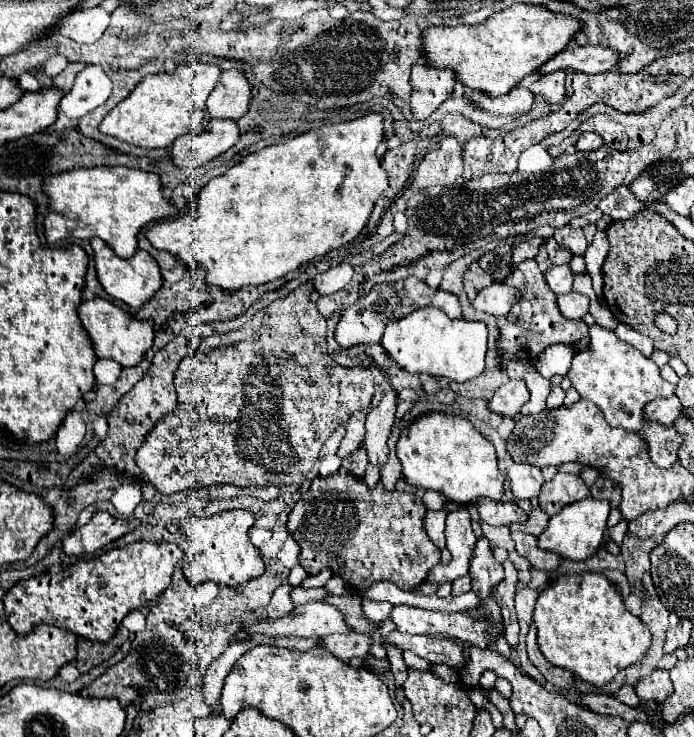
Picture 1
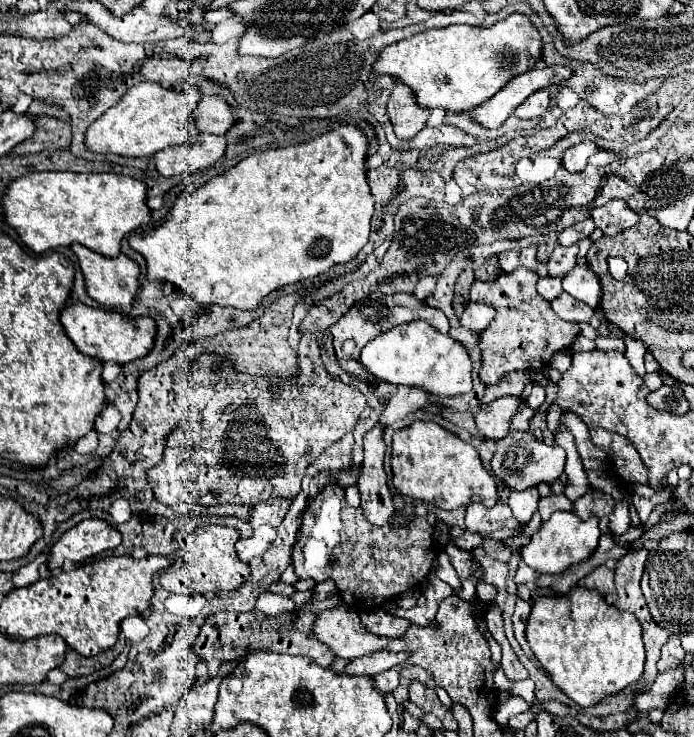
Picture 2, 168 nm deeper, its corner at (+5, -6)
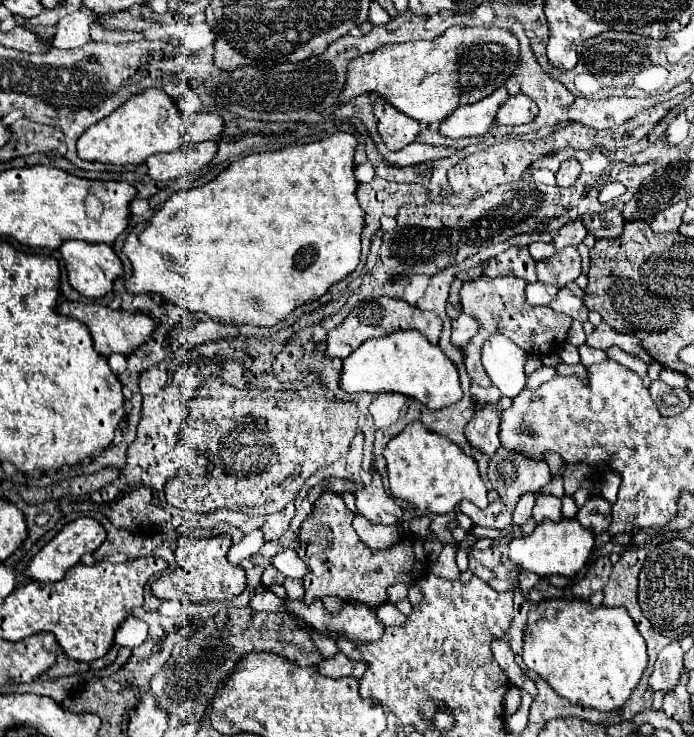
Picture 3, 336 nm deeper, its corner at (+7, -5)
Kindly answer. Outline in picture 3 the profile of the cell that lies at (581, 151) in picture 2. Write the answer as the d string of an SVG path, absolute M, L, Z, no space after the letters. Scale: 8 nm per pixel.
M565 160L557 172L559 186L573 186L581 174L581 164L577 160Z

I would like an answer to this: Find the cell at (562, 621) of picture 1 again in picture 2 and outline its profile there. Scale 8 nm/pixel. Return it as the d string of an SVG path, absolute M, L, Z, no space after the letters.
M575 587L565 595L537 597L527 621L527 643L551 681L577 705L591 707L643 675L645 649L633 613L607 605L597 589Z

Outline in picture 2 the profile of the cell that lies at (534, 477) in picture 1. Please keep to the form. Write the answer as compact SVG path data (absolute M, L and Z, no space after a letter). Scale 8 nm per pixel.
M529 487L525 491L511 491L507 503L513 509L513 515L519 523L529 521L531 515L537 511L537 503L539 503L537 487Z

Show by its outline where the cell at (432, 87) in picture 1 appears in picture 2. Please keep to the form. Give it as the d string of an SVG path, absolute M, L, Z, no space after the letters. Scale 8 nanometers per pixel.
M395 83L395 89L387 103L387 113L399 139L415 137L429 119L429 109L417 107L417 99L413 99L413 91L409 91L405 83Z

